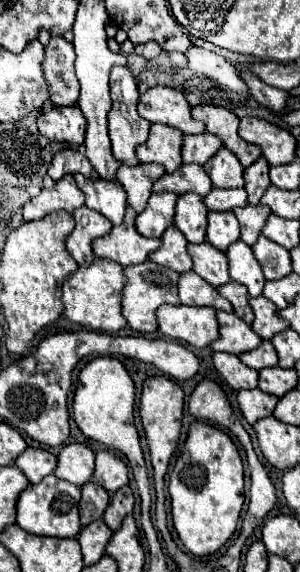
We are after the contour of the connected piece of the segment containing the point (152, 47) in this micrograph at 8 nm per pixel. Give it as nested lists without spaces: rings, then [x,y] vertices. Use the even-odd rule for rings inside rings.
[[[147,42],[147,44],[139,44],[139,46],[135,46],[135,54],[143,56],[143,58],[147,58],[147,60],[157,58],[159,52],[161,52],[161,48],[159,48],[159,44],[155,44],[155,42]]]

